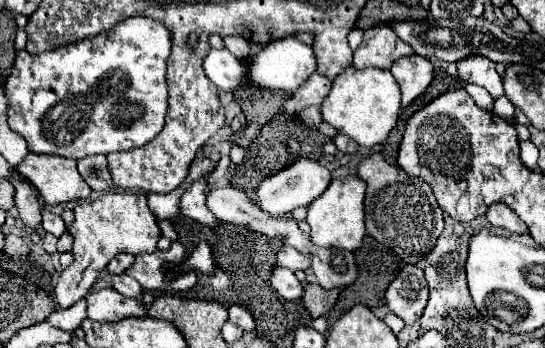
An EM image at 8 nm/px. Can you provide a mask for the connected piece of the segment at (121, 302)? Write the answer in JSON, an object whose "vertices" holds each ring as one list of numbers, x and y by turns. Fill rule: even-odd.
{"vertices":[[114,288,94,290,86,296,88,302,88,318,98,322,116,322,126,316,144,316,144,306,136,300,130,300,116,292]]}

